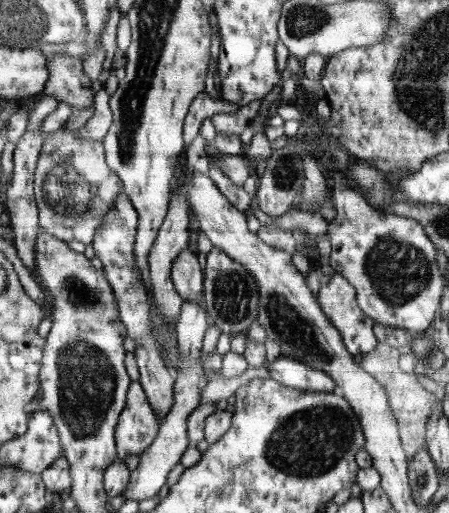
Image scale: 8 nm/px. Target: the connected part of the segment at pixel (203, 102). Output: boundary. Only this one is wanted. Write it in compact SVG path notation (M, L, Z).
M205 91L192 101L191 112L188 113L187 122L184 125L184 140L189 146L200 132L200 124L206 118L211 118L216 113L228 113L234 115L239 110L238 106L226 101L215 101Z

